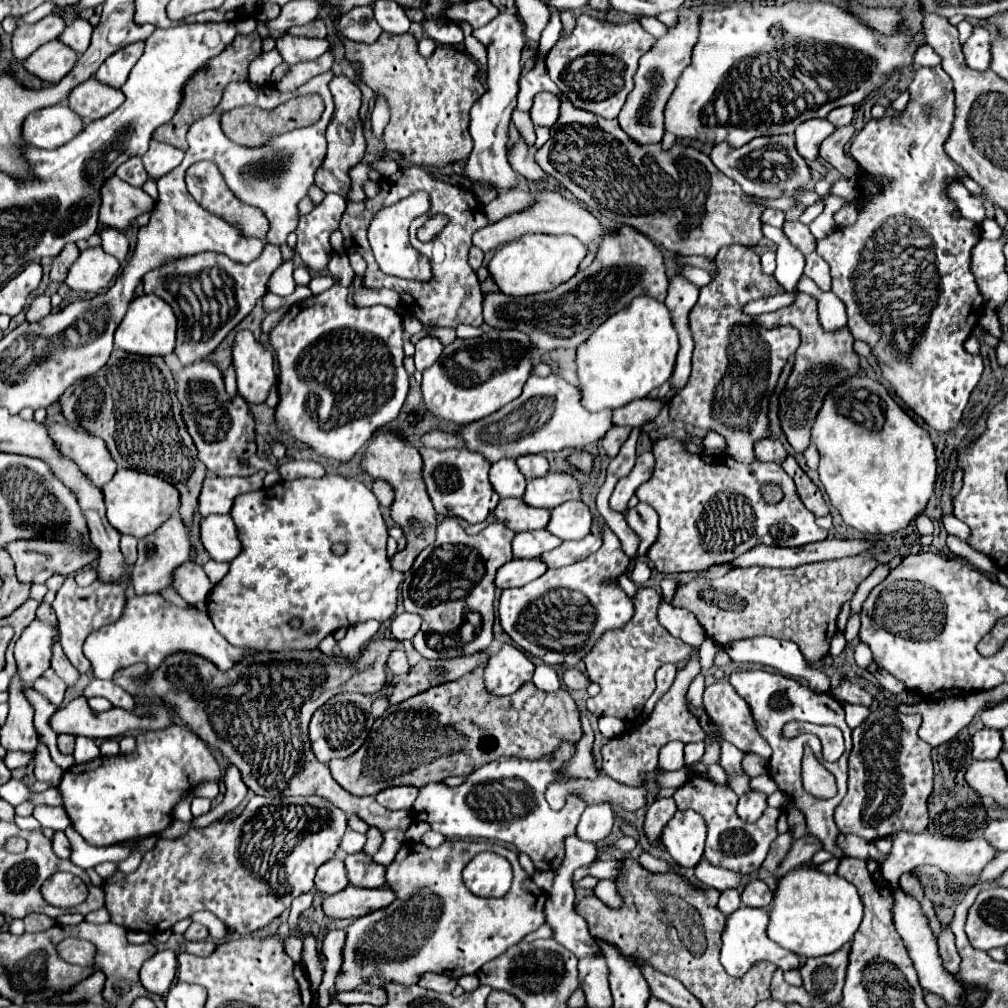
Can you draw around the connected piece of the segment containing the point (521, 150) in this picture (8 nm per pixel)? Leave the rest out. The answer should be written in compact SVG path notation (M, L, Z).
M519 141L519 143L515 143L515 147L509 153L509 163L523 177L539 183L545 179L545 173L539 169L539 165L533 159L535 151L537 151L535 147L529 147L525 141Z

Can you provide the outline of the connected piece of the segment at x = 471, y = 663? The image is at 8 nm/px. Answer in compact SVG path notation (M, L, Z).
M479 651L477 655L469 655L469 657L455 657L455 659L421 659L415 667L411 667L411 671L405 677L401 677L395 683L389 697L391 705L401 703L431 687L457 681L465 673L475 671L487 659L489 655L485 651Z

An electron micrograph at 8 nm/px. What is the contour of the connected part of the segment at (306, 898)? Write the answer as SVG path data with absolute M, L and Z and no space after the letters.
M309 891L309 893L305 893L305 895L299 895L299 897L293 901L293 905L291 905L291 915L289 915L289 925L291 925L291 927L297 925L297 919L299 919L301 911L305 911L305 909L311 905L311 901L313 901L313 891Z

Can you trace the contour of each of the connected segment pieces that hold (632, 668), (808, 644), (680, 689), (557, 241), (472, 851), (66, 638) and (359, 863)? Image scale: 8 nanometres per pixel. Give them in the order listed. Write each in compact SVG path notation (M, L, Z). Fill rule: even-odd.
M641 587L633 599L635 615L621 631L607 631L593 647L593 651L583 659L587 665L589 679L601 685L601 693L587 701L587 709L601 717L613 715L623 721L631 721L643 713L645 701L655 691L655 671L671 661L689 659L689 655L699 657L699 649L687 645L681 639L669 635L669 631L659 623L657 609L661 605L661 595L649 587Z
M861 553L857 557L845 557L835 561L823 561L823 563L809 563L795 569L769 569L769 567L737 567L729 571L725 577L719 579L699 579L691 581L683 587L679 587L673 605L683 607L691 611L701 627L705 629L705 635L725 647L731 641L757 637L757 635L769 635L777 639L787 639L797 643L801 653L805 655L807 663L819 663L829 653L829 641L837 633L837 615L841 611L841 605L847 603L857 585L867 579L867 575L877 567L877 561L869 553Z
M689 659L687 665L677 671L675 683L671 685L671 689L659 699L659 703L655 705L653 713L647 717L645 723L641 723L637 729L633 731L625 731L621 737L609 739L603 747L601 747L601 755L603 755L603 771L625 785L643 785L645 781L645 773L651 773L657 769L657 759L659 759L659 749L663 745L667 745L669 741L683 741L683 743L693 743L693 741L705 741L707 733L701 729L697 717L691 715L691 711L687 709L685 703L685 693L691 685L691 681L699 675L701 665L697 659Z
M527 233L497 249L495 257L489 263L489 271L499 291L503 291L505 295L535 295L543 291L553 291L569 277L573 277L585 255L587 247L573 235Z
M445 841L437 849L425 847L423 843L405 843L399 849L395 861L387 866L386 882L393 891L397 891L397 899L391 903L391 907L359 917L345 929L347 939L343 945L343 965L335 979L337 991L353 991L359 983L369 983L371 987L385 987L387 983L415 985L427 971L449 973L459 979L463 975L477 973L487 961L495 959L501 955L501 951L519 943L525 935L537 931L545 923L545 893L521 869L515 851L491 841ZM481 851L501 853L513 865L513 885L499 899L481 899L473 895L461 879L465 865ZM383 973L389 973L389 979L385 979Z
M69 575L65 579L65 583L61 585L61 589L57 591L51 606L57 616L60 644L66 657L79 673L87 673L91 669L89 659L83 655L83 643L85 643L87 635L93 633L95 629L99 629L107 623L115 623L123 617L123 609L125 609L125 601L127 601L127 597L125 597L127 583L129 583L129 575L121 577L115 583L103 583L97 579L89 587L79 587L75 583L73 575Z
M353 853L345 857L345 867L347 867L347 877L349 883L355 887L369 887L377 889L385 885L385 867L375 863L373 857L361 853Z

